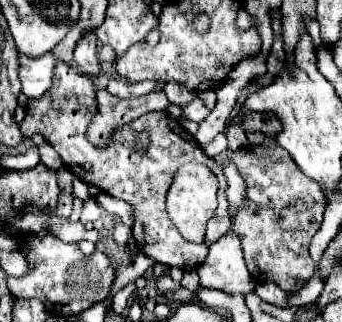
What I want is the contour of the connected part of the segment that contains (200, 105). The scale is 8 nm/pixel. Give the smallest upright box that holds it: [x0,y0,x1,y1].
[182,98,210,123]

